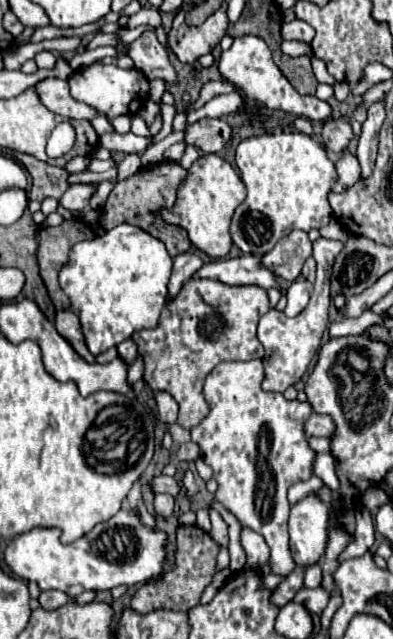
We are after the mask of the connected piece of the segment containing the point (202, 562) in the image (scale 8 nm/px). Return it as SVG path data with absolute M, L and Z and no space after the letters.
M179 526L177 528L177 548L175 548L175 566L167 570L159 580L153 580L141 586L131 598L131 610L139 614L147 614L153 610L181 610L187 612L189 608L197 606L201 594L211 584L217 572L217 542L199 526Z

